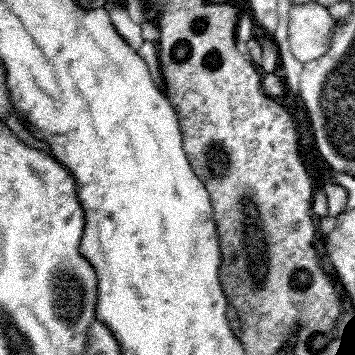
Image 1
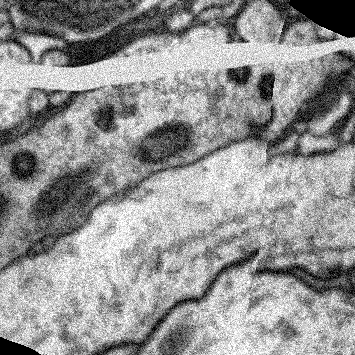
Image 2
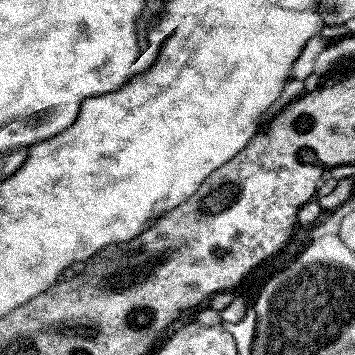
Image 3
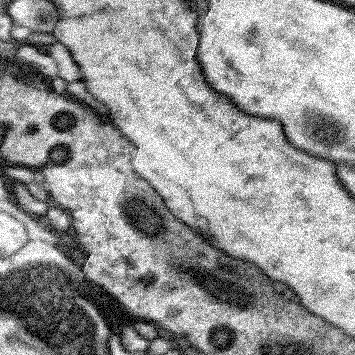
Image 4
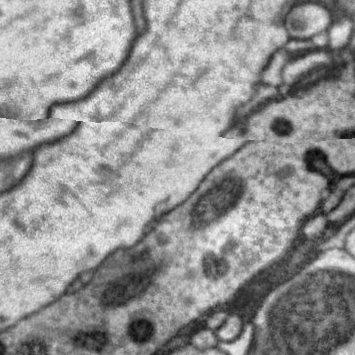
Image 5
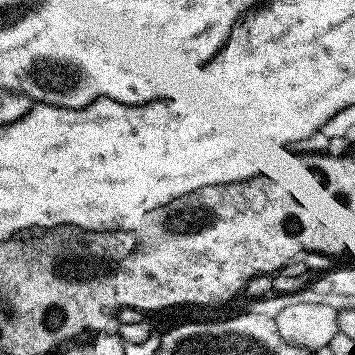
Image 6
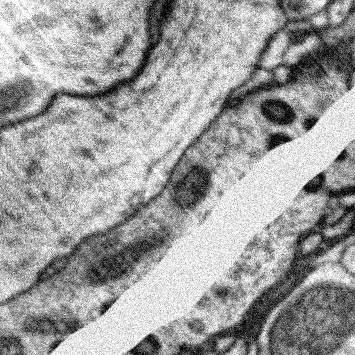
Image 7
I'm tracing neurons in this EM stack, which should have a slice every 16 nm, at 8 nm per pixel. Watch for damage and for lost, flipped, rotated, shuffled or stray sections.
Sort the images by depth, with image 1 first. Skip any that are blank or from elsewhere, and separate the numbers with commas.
1, 6, 7, 4, 3, 2, 5

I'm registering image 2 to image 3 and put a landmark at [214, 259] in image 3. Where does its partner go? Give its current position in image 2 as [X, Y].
[96, 121]

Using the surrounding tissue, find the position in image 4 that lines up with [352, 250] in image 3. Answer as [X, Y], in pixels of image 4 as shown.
[13, 252]

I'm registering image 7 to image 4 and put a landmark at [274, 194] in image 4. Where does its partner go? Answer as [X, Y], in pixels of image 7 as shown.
[61, 166]

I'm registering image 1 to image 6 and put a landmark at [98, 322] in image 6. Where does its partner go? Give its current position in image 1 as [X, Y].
[305, 232]

